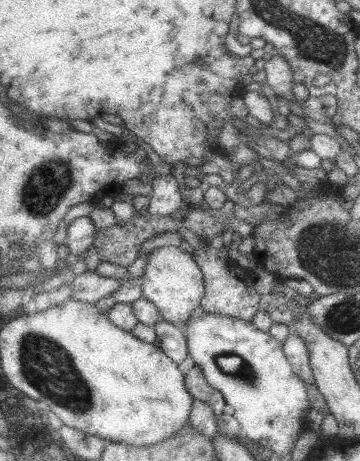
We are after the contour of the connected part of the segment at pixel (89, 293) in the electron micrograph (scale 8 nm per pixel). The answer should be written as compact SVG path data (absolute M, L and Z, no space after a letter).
M85 271L76 275L72 282L71 298L80 302L94 303L111 295L122 285L123 280L106 278L96 271Z

